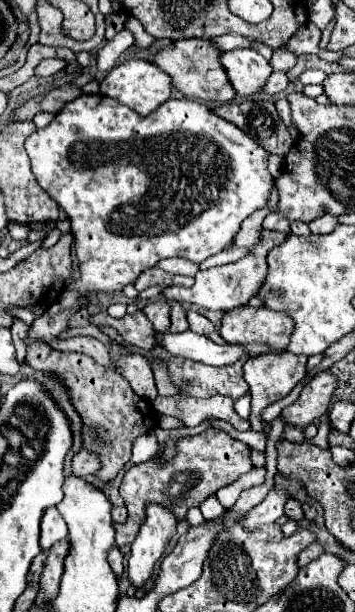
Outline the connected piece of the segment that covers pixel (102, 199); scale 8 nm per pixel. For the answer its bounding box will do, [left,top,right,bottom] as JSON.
[25,94,273,342]

